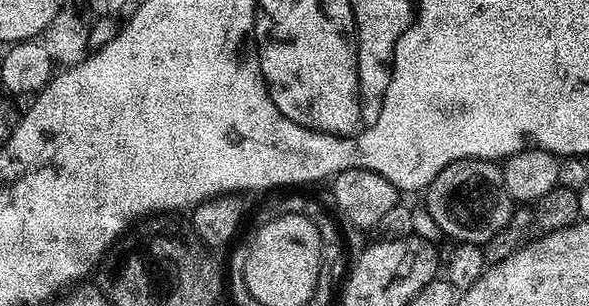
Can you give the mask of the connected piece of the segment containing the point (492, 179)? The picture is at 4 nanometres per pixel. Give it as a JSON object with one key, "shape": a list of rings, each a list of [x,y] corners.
{"shape":[[[454,161],[445,166],[432,179],[425,190],[425,208],[433,219],[437,219],[437,227],[452,242],[468,241],[482,246],[505,223],[509,223],[513,212],[513,202],[503,185],[503,171],[498,164],[489,161]]]}

